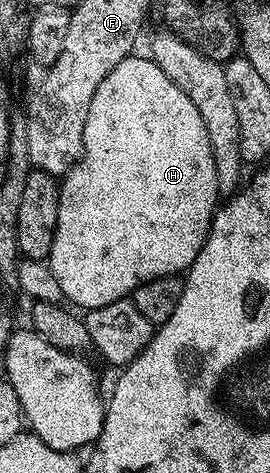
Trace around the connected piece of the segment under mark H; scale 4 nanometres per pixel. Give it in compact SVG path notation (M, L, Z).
M130 56L123 59L107 74L103 82L99 84L99 88L95 89L95 94L91 98L90 112L87 114L89 125L83 128L81 156L76 161L75 168L69 170L60 183L59 216L47 263L53 269L56 279L59 280L64 301L74 307L82 306L77 308L85 312L103 308L107 304L115 304L120 298L129 298L133 291L156 278L172 278L188 271L190 264L195 260L195 256L199 256L207 240L209 225L213 222L214 213L219 205L215 156L199 108L165 75L163 68L159 68L152 57L144 57Z

